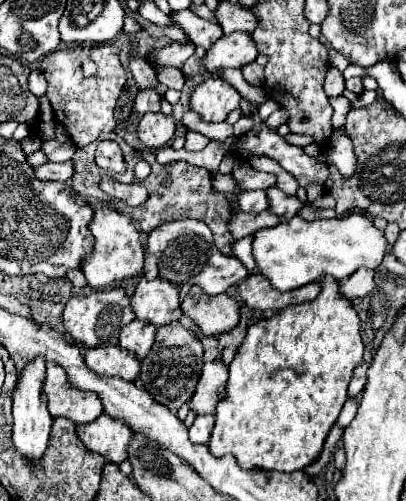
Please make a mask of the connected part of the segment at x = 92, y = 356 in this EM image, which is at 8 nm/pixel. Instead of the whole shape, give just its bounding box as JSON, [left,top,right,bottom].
[85,346,141,380]

